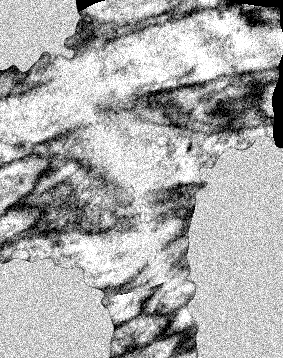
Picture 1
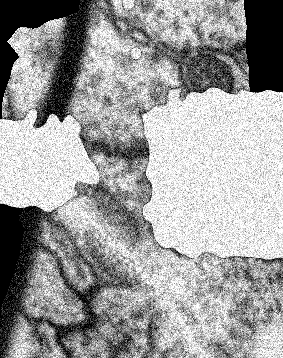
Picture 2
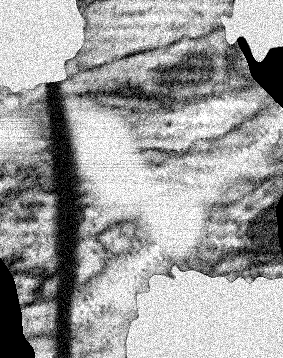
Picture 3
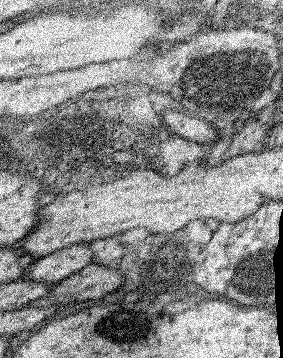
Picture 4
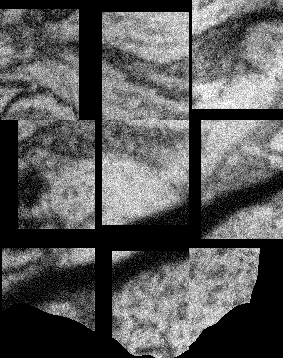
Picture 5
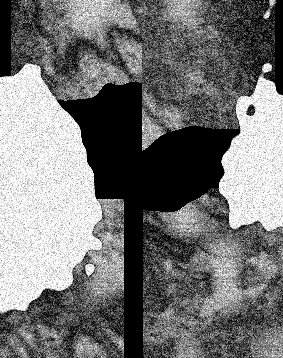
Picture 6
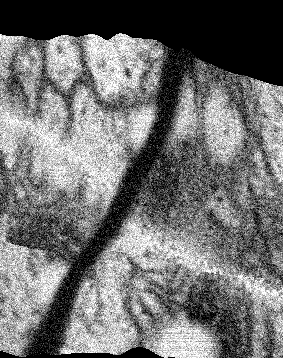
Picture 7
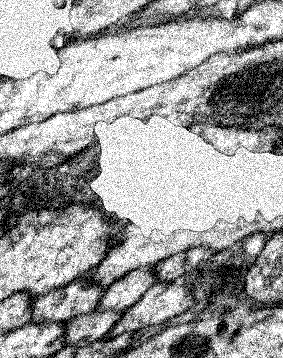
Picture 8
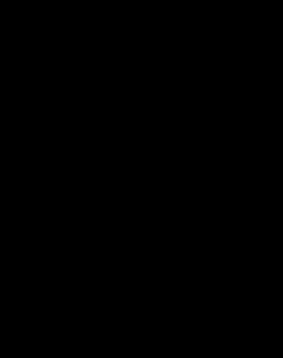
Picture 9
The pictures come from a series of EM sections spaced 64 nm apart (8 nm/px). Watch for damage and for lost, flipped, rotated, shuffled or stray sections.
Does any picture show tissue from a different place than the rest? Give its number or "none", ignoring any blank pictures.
2

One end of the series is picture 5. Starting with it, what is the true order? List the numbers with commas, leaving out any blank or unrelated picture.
5, 1, 3, 8, 4, 7, 6

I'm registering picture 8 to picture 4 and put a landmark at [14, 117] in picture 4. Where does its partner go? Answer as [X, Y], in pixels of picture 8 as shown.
[49, 157]

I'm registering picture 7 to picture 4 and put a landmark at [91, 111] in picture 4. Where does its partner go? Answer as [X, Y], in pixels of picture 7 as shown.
[158, 171]

